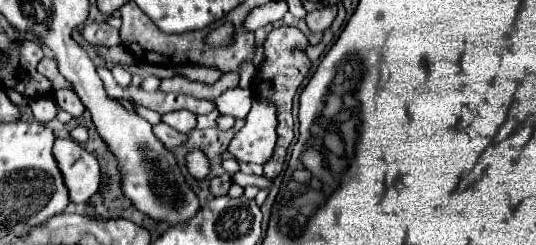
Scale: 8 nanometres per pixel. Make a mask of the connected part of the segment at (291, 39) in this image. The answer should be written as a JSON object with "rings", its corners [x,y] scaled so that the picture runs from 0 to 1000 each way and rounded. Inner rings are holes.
{"rings":[[[524,106],[517,122],[509,122],[498,163],[494,163],[494,220],[498,220],[498,253],[491,253],[491,269],[483,278],[479,310],[476,310],[476,335],[468,351],[468,376],[472,392],[483,392],[483,400],[498,400],[506,416],[513,416],[517,433],[517,482],[521,482],[521,514],[517,514],[517,596],[513,596],[513,629],[506,637],[502,661],[494,661],[491,678],[491,718],[502,727],[502,735],[513,735],[524,694],[528,694],[528,661],[535,645],[535,604],[539,588],[547,580],[547,465],[543,465],[543,441],[547,441],[547,392],[550,376],[558,367],[565,318],[576,302],[576,278],[580,278],[580,245],[573,237],[569,212],[547,212],[550,188],[573,188],[573,155],[565,147],[562,122],[547,114],[547,106]]]}

